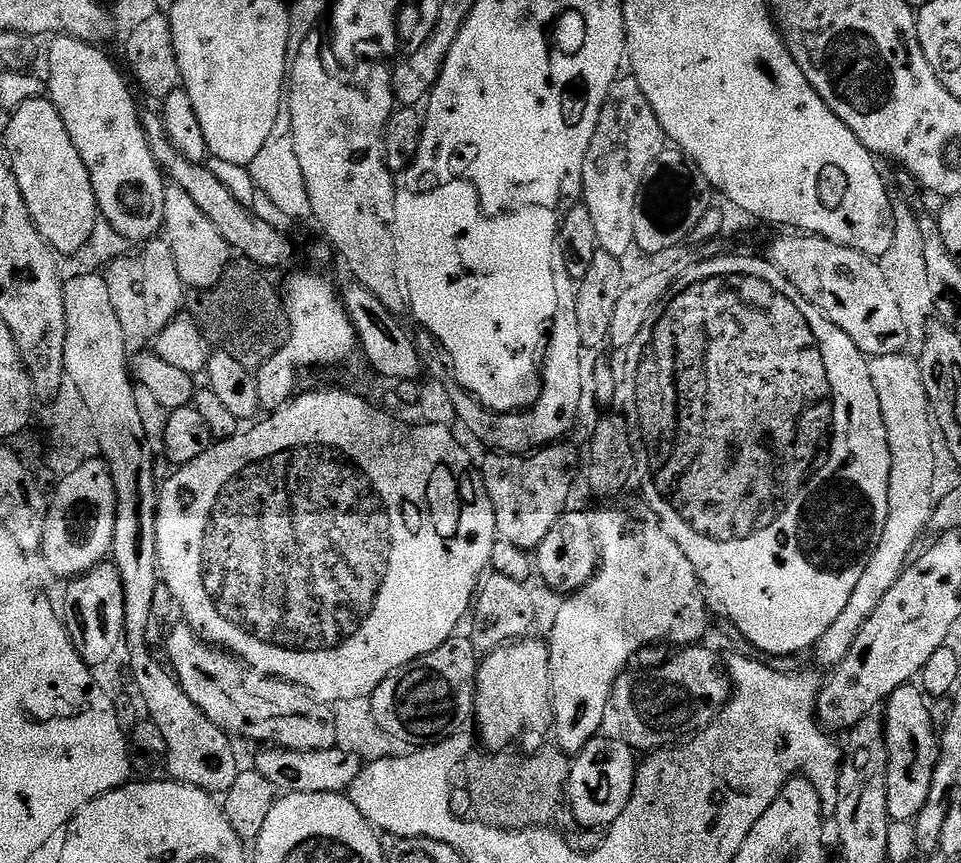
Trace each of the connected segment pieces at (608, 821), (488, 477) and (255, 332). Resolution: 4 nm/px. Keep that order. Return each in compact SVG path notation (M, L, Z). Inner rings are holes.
M601 734L586 745L571 761L572 772L566 789L567 807L572 807L572 816L581 824L581 829L607 829L626 810L636 785L638 756L623 739L611 740Z
M557 442L531 454L497 455L496 472L483 473L484 485L492 499L499 539L514 542L514 546L535 550L550 534L550 526L569 507L568 495L572 492L572 479L576 476L576 463L582 456L568 445Z
M246 259L229 263L228 269L222 274L222 278L212 288L192 290L186 296L187 315L193 316L200 329L205 333L211 333L211 328L220 328L220 336L212 336L211 347L218 352L225 352L234 362L249 370L259 370L269 363L268 360L277 355L284 341L284 312L280 293L277 285L267 280L265 273L256 265Z

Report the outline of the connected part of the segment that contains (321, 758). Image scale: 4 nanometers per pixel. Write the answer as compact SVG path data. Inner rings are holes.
M275 746L263 749L254 764L254 770L260 774L281 793L287 794L334 794L347 793L349 786L358 778L362 760L353 753L344 752L340 747L326 750L290 750Z

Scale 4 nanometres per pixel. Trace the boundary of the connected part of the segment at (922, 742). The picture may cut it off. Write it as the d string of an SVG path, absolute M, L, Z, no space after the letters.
M915 683L903 684L886 702L882 712L888 747L888 819L915 821L930 798L934 770L940 757L938 728L932 725L929 701Z

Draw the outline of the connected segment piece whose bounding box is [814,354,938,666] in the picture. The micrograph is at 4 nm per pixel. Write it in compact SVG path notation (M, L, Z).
M886 354L871 357L868 369L874 382L874 390L878 390L878 406L882 406L882 422L886 422L892 455L888 517L886 530L882 530L882 538L858 581L858 586L854 586L850 602L846 602L846 610L838 614L838 622L834 622L834 626L830 626L830 630L826 630L824 637L816 644L814 655L827 666L840 664L842 658L846 658L850 646L854 646L854 638L858 638L858 630L866 626L870 614L878 610L882 598L890 594L890 586L894 586L894 582L902 578L905 568L917 551L916 543L919 542L920 535L929 531L934 507L932 491L936 488L938 440L936 436L932 437L934 419L929 409L919 363L913 357L911 360L908 354Z

